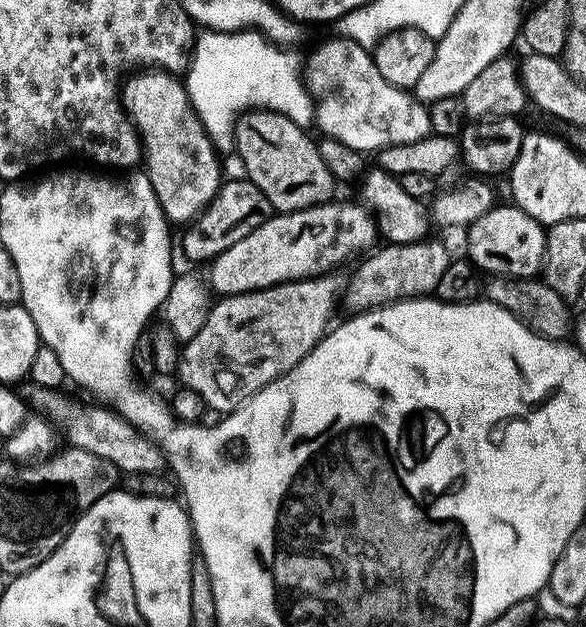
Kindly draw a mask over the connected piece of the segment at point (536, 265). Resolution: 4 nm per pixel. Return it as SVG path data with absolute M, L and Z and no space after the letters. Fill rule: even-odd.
M506 203L500 208L488 207L469 225L466 255L476 269L484 268L496 277L534 277L542 267L543 250L547 245L544 225L516 208L514 203Z

